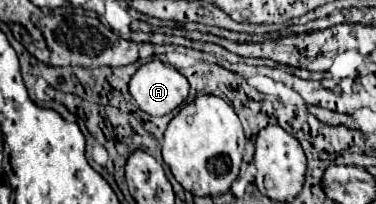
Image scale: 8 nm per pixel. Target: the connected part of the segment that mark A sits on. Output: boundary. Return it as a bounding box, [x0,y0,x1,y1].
[129,59,189,117]

